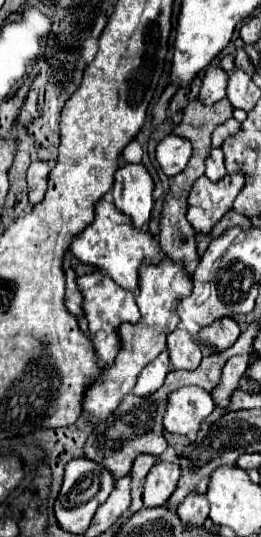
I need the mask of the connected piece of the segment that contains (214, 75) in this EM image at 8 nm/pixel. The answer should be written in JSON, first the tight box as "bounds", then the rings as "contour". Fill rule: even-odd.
{"bounds":[199,68,227,106],"contour":[[[207,68],[203,76],[203,86],[199,92],[199,102],[205,106],[211,106],[225,98],[225,86],[227,86],[227,72],[223,68]]]}

